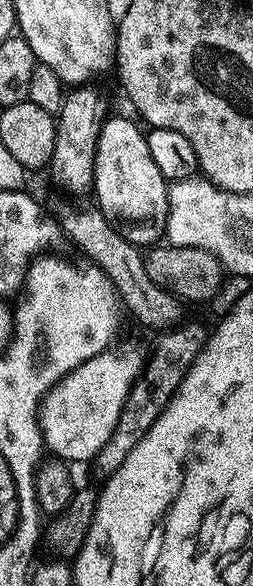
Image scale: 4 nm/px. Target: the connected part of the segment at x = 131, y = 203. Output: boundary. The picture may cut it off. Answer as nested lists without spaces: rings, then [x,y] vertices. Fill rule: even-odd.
[[[109,117],[100,129],[92,186],[96,190],[97,200],[100,201],[97,202],[98,209],[104,213],[104,219],[127,242],[134,243],[137,248],[148,248],[161,241],[168,224],[168,182],[162,172],[158,172],[154,156],[150,156],[145,131],[140,131],[130,119]]]

